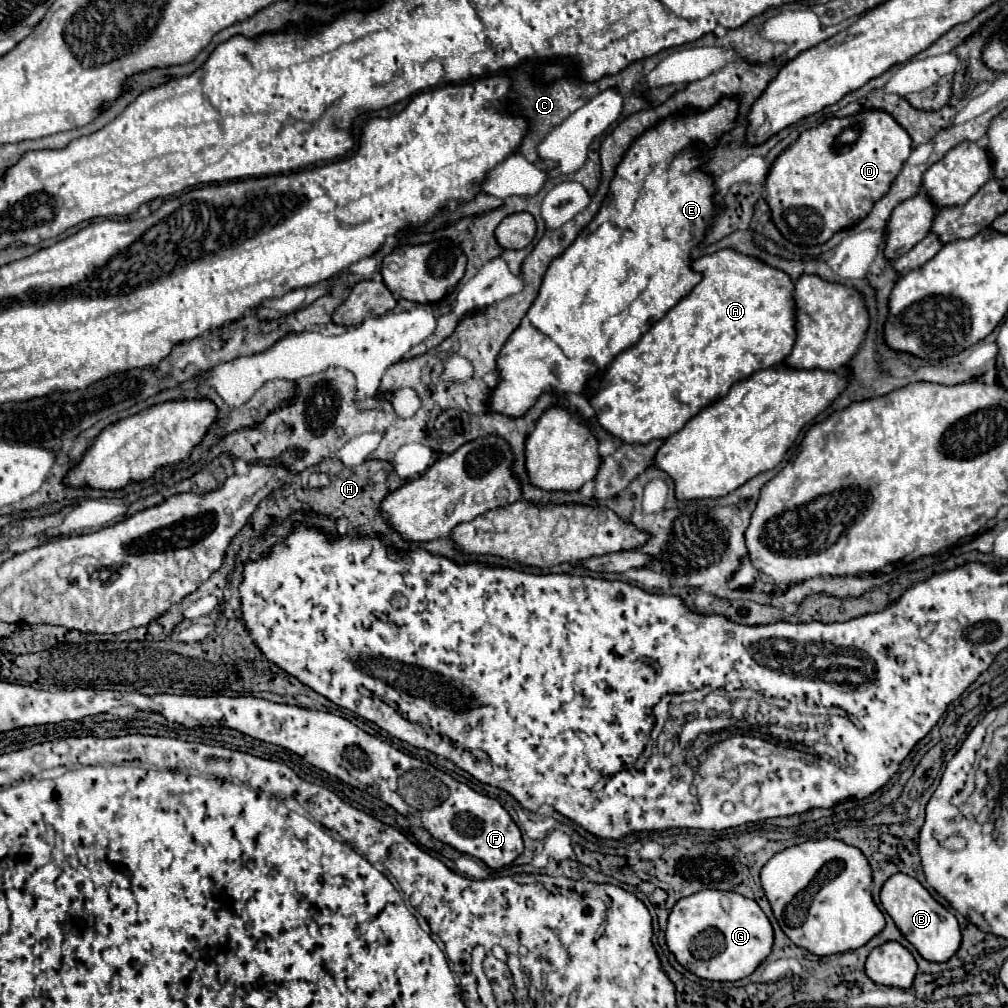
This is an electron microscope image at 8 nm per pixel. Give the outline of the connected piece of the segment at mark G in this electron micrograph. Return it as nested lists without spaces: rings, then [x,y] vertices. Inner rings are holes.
[[[704,889],[680,899],[668,917],[666,945],[678,963],[700,979],[738,981],[748,977],[772,949],[772,925],[756,901],[738,893]]]

